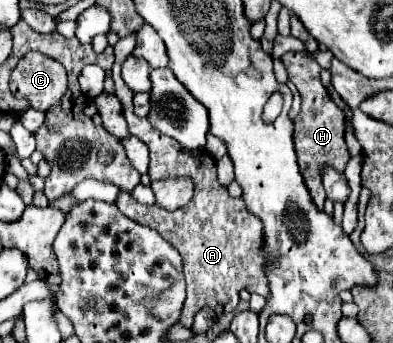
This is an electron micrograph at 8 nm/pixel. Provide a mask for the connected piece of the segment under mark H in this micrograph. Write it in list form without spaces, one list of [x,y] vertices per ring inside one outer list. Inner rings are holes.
[[[288,52],[280,60],[286,66],[288,78],[294,82],[294,86],[298,88],[302,96],[302,108],[300,108],[300,114],[294,118],[294,132],[292,132],[300,174],[304,176],[304,184],[310,190],[310,196],[316,208],[322,210],[326,200],[324,186],[322,186],[322,170],[330,166],[338,172],[344,172],[350,160],[350,154],[344,142],[344,112],[334,104],[328,90],[322,86],[320,82],[322,68],[308,52]]]

